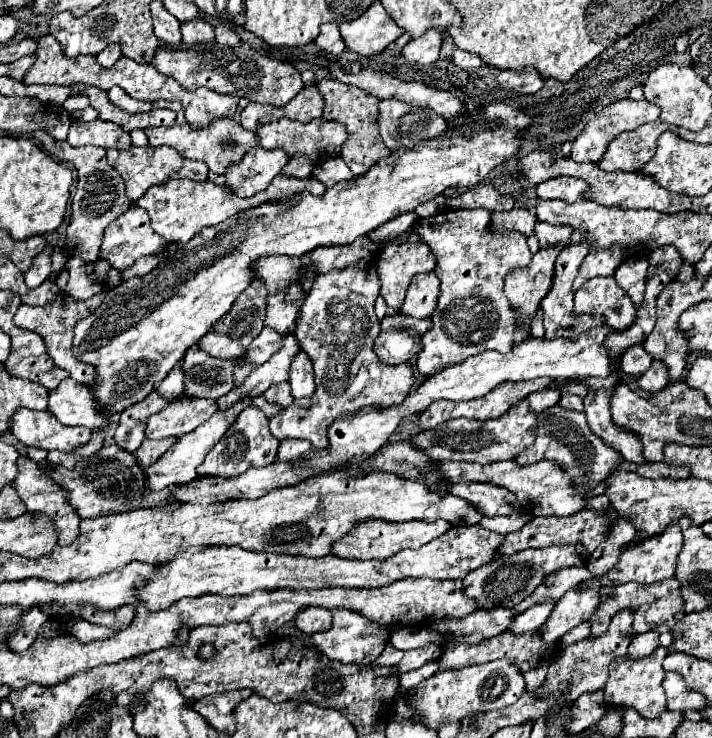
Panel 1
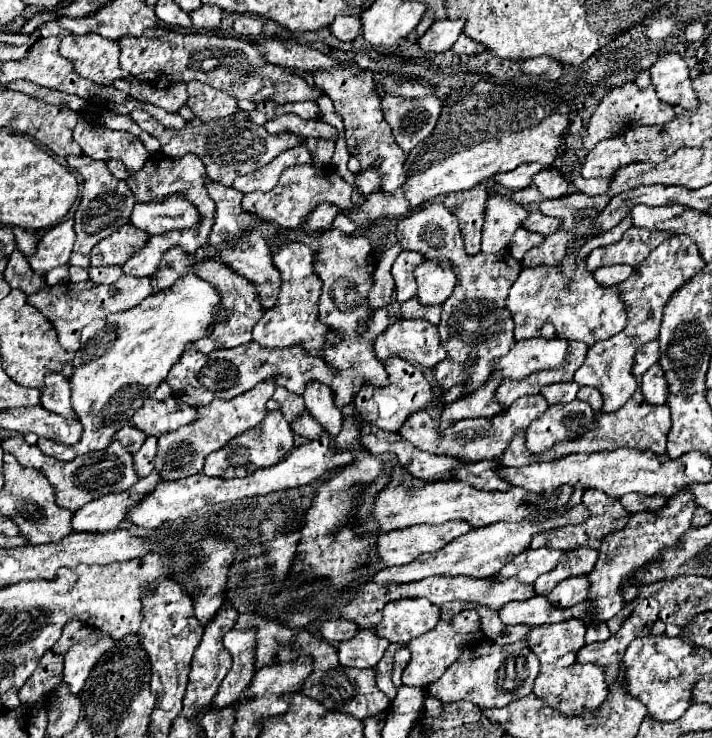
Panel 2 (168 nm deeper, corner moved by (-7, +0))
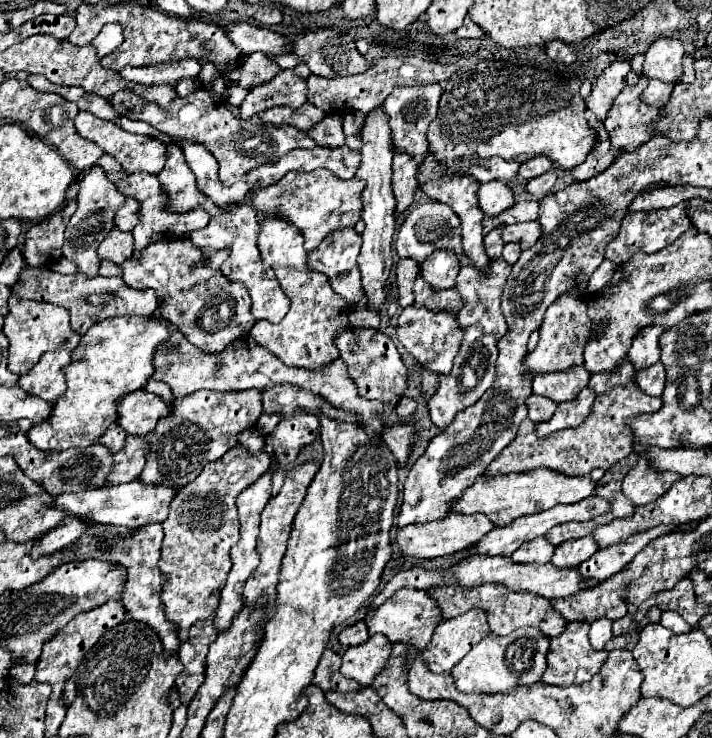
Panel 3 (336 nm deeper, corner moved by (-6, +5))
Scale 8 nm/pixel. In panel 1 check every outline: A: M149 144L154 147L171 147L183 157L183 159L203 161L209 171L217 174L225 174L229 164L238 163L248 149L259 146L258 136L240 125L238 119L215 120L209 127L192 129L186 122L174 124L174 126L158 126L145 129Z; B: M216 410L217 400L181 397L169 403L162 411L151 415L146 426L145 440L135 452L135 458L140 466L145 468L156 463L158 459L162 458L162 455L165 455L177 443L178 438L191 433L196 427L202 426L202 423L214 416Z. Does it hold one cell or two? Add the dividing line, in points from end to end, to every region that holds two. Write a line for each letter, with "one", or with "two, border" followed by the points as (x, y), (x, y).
A: one
B: two, border (145, 438), (159, 439), (172, 436), (177, 438)

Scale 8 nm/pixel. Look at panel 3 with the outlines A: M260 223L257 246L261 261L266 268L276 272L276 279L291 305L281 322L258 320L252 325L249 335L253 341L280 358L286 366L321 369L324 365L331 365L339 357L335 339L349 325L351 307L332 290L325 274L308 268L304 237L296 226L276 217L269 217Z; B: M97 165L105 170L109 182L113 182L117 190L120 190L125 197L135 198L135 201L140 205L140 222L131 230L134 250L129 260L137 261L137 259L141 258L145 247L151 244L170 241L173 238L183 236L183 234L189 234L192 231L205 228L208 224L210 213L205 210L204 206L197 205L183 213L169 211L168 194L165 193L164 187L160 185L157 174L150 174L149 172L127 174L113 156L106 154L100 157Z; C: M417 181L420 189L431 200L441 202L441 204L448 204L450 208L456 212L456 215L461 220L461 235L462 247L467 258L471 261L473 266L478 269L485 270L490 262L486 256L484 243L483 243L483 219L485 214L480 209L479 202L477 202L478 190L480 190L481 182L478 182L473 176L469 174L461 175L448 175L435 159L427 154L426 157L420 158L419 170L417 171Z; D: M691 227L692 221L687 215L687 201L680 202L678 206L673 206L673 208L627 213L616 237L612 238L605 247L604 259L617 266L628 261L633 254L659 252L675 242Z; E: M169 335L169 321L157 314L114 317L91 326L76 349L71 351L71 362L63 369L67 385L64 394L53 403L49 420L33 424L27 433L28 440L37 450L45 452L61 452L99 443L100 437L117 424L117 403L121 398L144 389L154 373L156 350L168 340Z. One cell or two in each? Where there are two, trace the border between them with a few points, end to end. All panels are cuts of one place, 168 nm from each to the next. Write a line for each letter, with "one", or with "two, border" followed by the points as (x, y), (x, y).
A: one
B: one
C: one
D: one
E: one

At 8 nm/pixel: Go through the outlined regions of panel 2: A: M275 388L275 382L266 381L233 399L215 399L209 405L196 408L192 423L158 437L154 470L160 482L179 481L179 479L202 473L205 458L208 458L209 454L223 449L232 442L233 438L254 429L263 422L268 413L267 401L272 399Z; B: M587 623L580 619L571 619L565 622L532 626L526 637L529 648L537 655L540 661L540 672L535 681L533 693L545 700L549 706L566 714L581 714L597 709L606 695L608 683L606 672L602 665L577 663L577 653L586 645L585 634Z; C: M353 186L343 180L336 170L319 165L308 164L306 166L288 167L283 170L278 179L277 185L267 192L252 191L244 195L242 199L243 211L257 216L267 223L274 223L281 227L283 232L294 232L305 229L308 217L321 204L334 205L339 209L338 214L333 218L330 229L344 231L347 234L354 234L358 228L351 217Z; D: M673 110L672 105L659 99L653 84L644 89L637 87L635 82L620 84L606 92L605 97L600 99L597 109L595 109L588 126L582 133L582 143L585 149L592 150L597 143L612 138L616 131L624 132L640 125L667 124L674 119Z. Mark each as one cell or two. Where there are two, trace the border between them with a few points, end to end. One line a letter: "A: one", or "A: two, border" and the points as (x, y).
A: one
B: one
C: one
D: one

